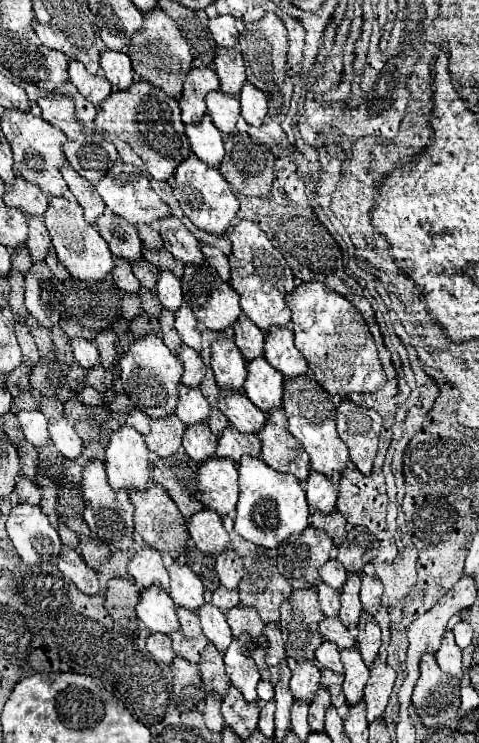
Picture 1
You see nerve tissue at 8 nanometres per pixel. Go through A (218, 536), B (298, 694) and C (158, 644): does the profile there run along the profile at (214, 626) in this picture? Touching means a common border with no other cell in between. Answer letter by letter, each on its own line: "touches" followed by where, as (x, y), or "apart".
A: apart
B: apart
C: apart

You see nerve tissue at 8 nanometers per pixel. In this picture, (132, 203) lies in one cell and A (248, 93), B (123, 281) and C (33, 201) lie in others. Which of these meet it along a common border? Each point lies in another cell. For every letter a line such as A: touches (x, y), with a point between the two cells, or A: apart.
A: apart
B: apart
C: apart

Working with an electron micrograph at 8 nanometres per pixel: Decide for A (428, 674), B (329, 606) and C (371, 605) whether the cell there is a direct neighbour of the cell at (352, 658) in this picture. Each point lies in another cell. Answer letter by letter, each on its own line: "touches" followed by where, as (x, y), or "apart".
A: apart
B: apart
C: apart

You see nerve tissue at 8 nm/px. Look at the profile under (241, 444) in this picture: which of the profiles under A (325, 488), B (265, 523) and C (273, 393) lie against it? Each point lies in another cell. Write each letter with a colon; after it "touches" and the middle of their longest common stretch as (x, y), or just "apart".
A: apart
B: touches (248, 455)
C: apart

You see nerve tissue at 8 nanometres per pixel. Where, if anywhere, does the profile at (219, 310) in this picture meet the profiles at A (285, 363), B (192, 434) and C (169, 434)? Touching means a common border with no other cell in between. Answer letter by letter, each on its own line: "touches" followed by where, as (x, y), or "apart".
A: apart
B: apart
C: apart

